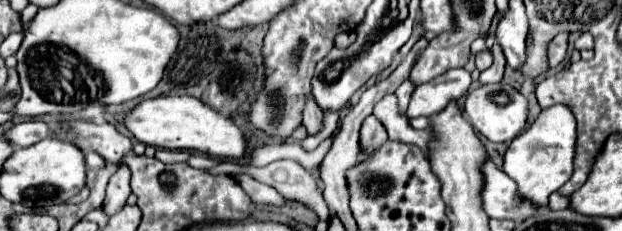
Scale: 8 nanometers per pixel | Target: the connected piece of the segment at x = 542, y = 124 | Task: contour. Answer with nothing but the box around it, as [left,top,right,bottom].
[504,105,576,207]

